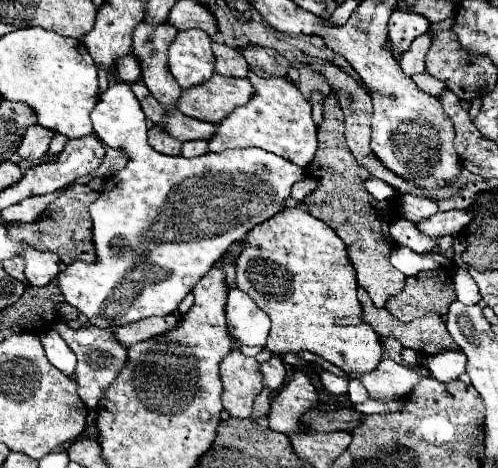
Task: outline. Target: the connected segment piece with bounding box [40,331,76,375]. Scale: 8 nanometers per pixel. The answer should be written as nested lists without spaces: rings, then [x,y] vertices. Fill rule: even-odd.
[[[48,331],[48,333],[40,335],[40,341],[42,341],[44,349],[46,349],[48,361],[56,369],[60,369],[64,375],[72,375],[74,367],[76,367],[76,357],[68,349],[68,345],[62,341],[62,337],[56,331]]]

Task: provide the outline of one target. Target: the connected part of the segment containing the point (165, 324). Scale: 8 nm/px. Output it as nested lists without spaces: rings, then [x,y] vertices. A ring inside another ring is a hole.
[[[176,313],[166,315],[166,317],[148,317],[144,321],[136,321],[132,325],[124,325],[124,327],[120,325],[120,327],[112,329],[112,335],[120,345],[128,347],[132,343],[146,341],[146,339],[152,339],[152,337],[156,337],[160,333],[166,333],[168,329],[174,329],[178,321],[180,319],[176,317]]]

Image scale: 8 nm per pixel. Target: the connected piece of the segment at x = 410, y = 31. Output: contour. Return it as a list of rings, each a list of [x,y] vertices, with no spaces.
[[[395,10],[390,15],[390,21],[388,21],[388,37],[390,37],[390,43],[392,43],[392,57],[396,61],[402,59],[402,53],[406,53],[412,45],[412,41],[420,35],[424,35],[428,31],[430,23],[424,21],[424,17],[420,15],[414,15],[414,13],[404,13],[402,11]]]

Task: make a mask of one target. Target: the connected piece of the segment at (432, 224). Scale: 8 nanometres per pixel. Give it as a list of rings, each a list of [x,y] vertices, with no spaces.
[[[446,211],[446,213],[436,213],[418,221],[416,229],[420,229],[420,233],[426,233],[428,237],[438,239],[442,235],[458,235],[462,229],[470,225],[470,221],[472,221],[470,213]]]

